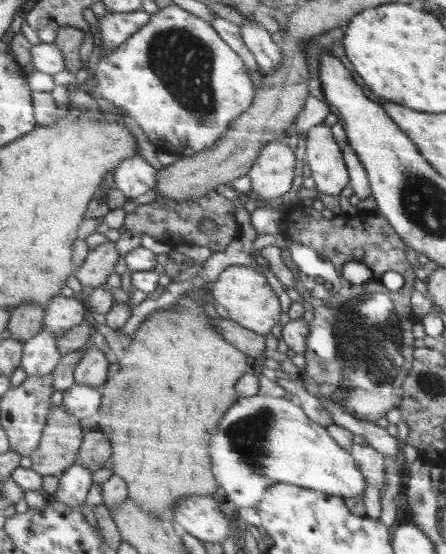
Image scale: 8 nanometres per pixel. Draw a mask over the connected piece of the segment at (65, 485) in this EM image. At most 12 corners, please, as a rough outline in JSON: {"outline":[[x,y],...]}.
{"outline":[[77,464],[60,476],[54,495],[80,509],[94,486],[94,472]]}

